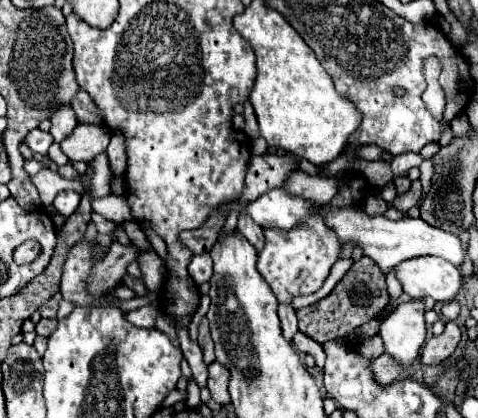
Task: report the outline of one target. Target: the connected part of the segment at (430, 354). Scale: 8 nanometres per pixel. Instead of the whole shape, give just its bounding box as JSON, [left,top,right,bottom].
[421,322,461,366]

